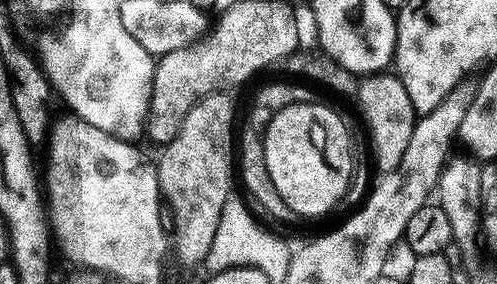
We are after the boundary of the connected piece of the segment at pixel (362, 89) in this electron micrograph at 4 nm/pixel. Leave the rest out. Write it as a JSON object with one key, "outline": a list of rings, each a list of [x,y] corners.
{"outline":[[[391,71],[373,72],[357,83],[354,100],[360,103],[360,116],[368,127],[368,140],[372,143],[372,156],[381,168],[379,171],[384,174],[395,172],[398,162],[402,162],[402,154],[406,154],[410,134],[414,134],[418,119],[410,94],[406,94],[406,86],[402,86],[400,77]]]}

